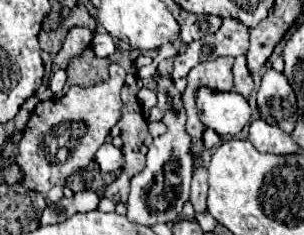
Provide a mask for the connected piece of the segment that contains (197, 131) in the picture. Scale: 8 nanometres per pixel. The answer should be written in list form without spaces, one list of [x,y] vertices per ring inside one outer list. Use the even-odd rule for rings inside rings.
[[[217,57],[213,61],[205,61],[199,63],[197,67],[193,67],[187,75],[189,85],[183,91],[183,103],[185,103],[185,111],[187,111],[187,131],[193,139],[193,155],[197,155],[203,149],[203,123],[199,121],[197,115],[197,91],[207,85],[215,91],[235,91],[235,83],[233,83],[233,57]]]

